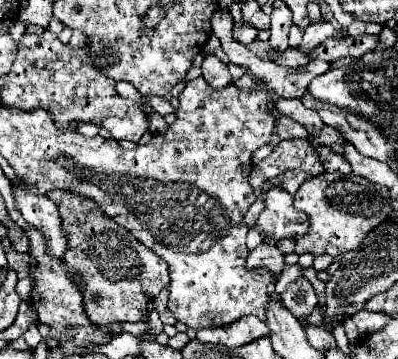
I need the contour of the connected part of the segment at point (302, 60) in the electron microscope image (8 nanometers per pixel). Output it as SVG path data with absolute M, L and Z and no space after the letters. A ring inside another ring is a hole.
M289 47L287 51L285 51L285 55L277 55L275 51L273 51L273 61L278 65L285 65L288 67L299 67L307 65L307 53L303 53L303 51L299 51L297 47Z

